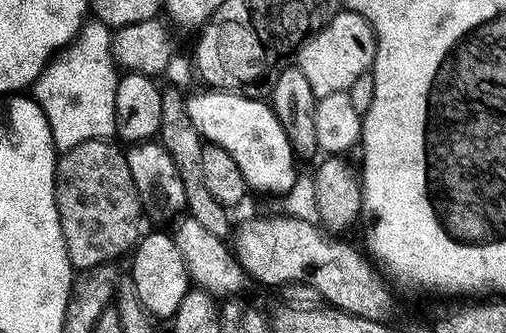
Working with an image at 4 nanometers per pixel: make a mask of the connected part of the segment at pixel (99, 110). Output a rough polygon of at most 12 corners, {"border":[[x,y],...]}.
{"border":[[92,18],[38,78],[61,153],[116,136],[113,29]]}

